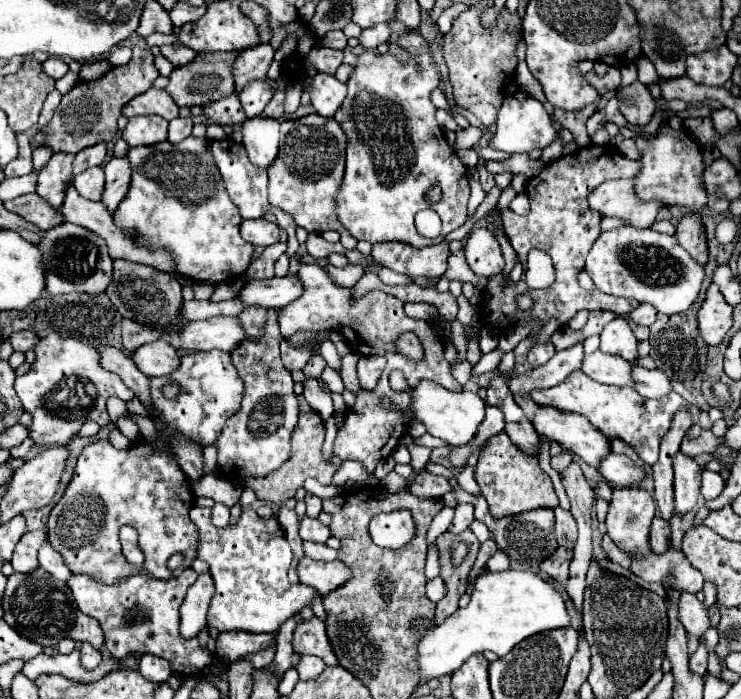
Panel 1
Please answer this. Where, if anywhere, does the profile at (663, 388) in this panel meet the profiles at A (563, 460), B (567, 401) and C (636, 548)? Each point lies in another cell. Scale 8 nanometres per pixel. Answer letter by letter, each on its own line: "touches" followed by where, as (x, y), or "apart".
A: apart
B: touches (649, 398)
C: apart

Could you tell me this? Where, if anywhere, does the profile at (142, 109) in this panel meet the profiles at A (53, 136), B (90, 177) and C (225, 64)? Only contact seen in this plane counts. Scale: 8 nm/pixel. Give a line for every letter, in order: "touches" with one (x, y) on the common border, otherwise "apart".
A: touches (135, 97)
B: apart
C: touches (172, 98)

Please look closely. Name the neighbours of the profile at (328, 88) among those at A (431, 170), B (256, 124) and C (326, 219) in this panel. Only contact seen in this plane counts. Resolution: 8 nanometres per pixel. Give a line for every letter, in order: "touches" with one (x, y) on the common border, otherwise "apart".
A: touches (343, 99)
B: apart
C: touches (323, 116)

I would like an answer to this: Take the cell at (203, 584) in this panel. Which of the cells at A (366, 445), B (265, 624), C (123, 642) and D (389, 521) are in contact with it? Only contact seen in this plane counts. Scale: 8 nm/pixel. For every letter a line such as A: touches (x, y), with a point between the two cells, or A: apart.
A: apart
B: touches (211, 597)
C: touches (179, 613)
D: apart

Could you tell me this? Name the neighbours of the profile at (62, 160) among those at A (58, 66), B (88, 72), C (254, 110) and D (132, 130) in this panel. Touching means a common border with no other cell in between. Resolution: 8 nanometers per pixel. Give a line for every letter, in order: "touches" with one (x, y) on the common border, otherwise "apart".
A: apart
B: apart
C: apart
D: apart

